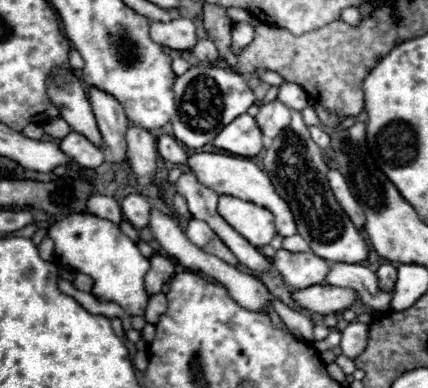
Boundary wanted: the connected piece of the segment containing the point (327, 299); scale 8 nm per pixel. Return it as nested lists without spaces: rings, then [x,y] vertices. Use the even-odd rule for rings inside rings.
[[[316,284],[304,290],[294,292],[294,300],[298,306],[314,312],[314,314],[338,314],[344,312],[354,304],[358,298],[356,290],[352,288],[338,288],[330,284]]]

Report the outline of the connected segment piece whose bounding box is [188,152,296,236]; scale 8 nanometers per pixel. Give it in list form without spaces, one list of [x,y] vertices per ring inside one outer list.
[[[200,152],[200,154],[192,154],[188,158],[188,166],[190,170],[196,172],[198,180],[202,184],[206,184],[208,188],[216,190],[218,194],[228,194],[228,196],[236,196],[240,200],[246,202],[254,202],[258,206],[268,208],[274,218],[276,218],[276,230],[282,236],[294,236],[296,234],[296,222],[294,222],[294,214],[290,210],[290,206],[286,204],[286,200],[274,190],[268,174],[264,170],[260,170],[250,158],[242,158],[242,156],[234,156],[234,154],[224,154],[224,152]]]

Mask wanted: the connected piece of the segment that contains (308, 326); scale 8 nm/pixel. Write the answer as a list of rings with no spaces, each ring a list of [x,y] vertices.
[[[274,300],[274,308],[276,308],[278,316],[282,318],[282,322],[286,324],[286,328],[288,328],[296,338],[300,338],[300,340],[304,340],[304,342],[312,342],[312,340],[314,340],[314,338],[312,338],[312,328],[314,328],[314,324],[312,324],[312,318],[310,318],[308,314],[298,312],[298,310],[292,310],[292,308],[288,308],[284,302],[280,302],[280,300]]]

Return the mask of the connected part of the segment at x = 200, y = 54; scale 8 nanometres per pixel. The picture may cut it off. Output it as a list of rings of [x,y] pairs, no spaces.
[[[208,38],[198,40],[196,46],[192,48],[192,54],[194,54],[200,62],[204,62],[204,64],[212,64],[212,62],[218,60],[218,50],[216,50],[214,42],[208,40]]]

